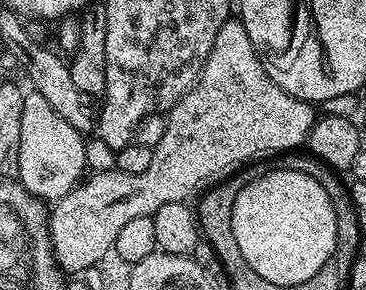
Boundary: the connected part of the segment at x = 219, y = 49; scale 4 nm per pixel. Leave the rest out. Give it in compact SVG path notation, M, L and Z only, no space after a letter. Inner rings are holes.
M230 17L226 19L223 26L219 29L219 33L215 33L215 43L211 45L211 53L207 57L207 61L203 65L201 75L196 83L169 108L164 116L166 129L163 131L163 137L160 138L159 143L152 148L151 165L148 167L147 173L123 173L116 169L93 171L90 174L90 179L88 177L82 178L75 187L71 188L66 196L52 204L49 213L49 240L53 246L53 256L57 258L57 263L61 267L62 272L78 271L78 273L84 273L89 267L98 266L103 253L113 249L115 237L119 237L119 232L122 231L123 225L127 225L127 221L132 221L135 217L153 216L163 205L184 203L192 200L194 197L200 196L201 192L208 191L209 188L214 187L216 183L221 183L229 176L236 175L238 171L249 165L252 159L265 159L268 155L276 157L282 153L296 152L300 148L297 146L300 143L302 146L311 133L315 118L315 112L313 111L315 111L314 104L302 99L296 99L291 93L287 93L282 87L275 85L275 81L271 81L267 69L261 64L261 58L257 55L257 50L251 45L251 37L247 37L247 29L241 24L240 18Z

